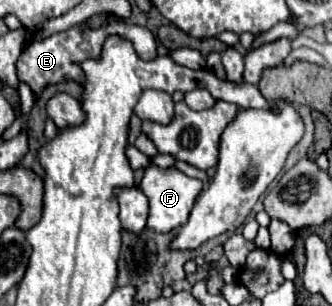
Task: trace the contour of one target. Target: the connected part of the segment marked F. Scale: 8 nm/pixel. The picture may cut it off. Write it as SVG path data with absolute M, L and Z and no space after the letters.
M149 165L145 169L143 181L141 181L141 189L149 199L149 219L147 219L147 227L157 231L157 233L165 233L165 231L173 231L179 225L183 225L193 209L193 203L197 201L203 183L199 179L187 177L185 173L177 171L177 169L159 169L157 165Z

